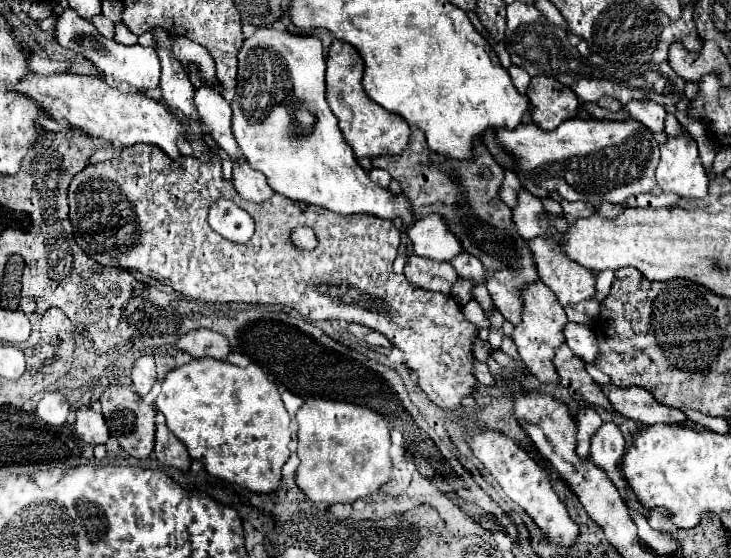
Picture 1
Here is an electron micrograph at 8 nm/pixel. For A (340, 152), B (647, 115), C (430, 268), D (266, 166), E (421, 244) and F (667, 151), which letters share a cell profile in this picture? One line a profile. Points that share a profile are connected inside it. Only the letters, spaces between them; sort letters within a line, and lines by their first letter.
A D
B
C
E
F

